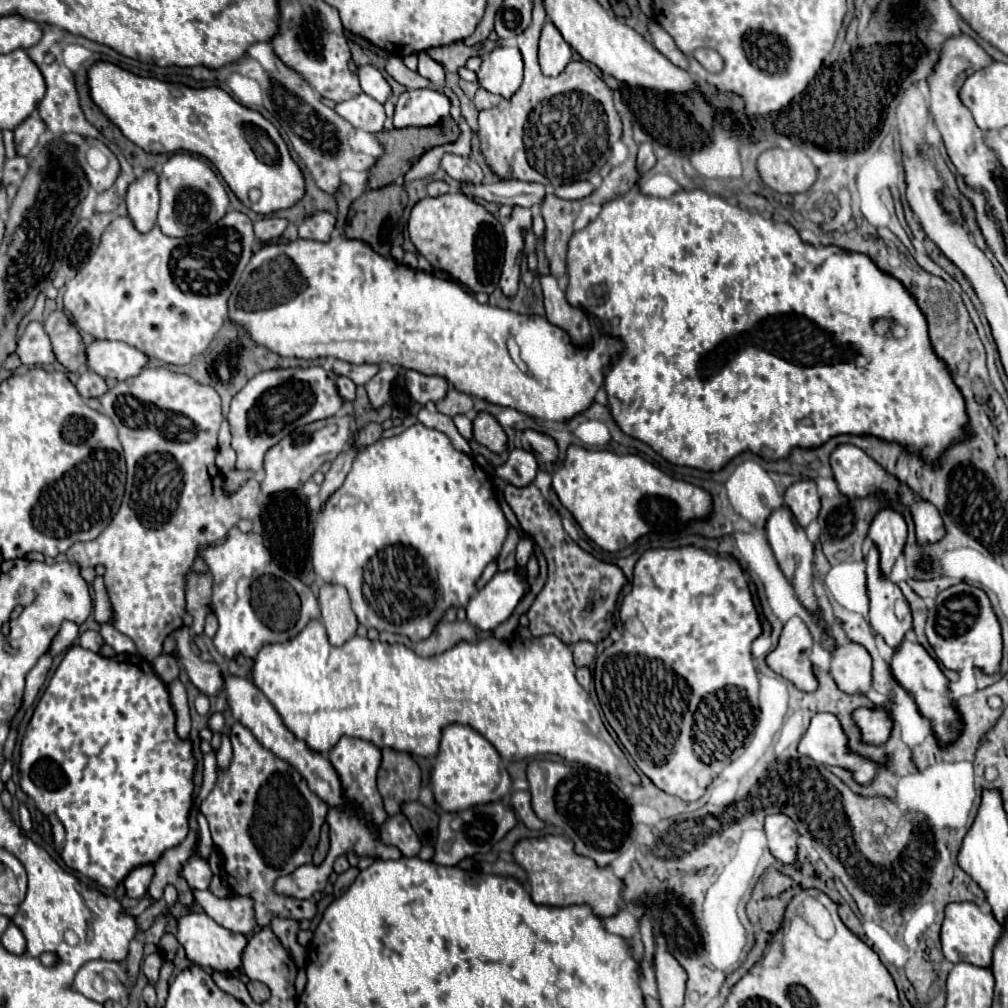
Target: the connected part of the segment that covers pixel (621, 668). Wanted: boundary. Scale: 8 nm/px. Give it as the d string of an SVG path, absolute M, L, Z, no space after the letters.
M680 546L680 548L654 548L646 550L636 566L634 566L634 578L630 592L622 598L620 604L620 620L622 620L622 638L614 642L610 648L606 648L598 658L594 666L594 680L596 680L596 694L602 706L602 712L614 732L618 734L620 742L628 750L628 754L634 758L638 768L664 792L678 796L682 800L698 800L708 784L722 772L726 764L736 758L740 752L746 736L754 728L754 720L758 716L758 674L752 662L752 642L762 634L762 622L754 608L754 600L748 588L748 580L744 576L742 566L734 556L720 556L706 552L696 546Z

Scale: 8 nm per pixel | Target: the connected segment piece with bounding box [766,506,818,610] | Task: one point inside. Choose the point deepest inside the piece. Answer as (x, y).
(794, 553)

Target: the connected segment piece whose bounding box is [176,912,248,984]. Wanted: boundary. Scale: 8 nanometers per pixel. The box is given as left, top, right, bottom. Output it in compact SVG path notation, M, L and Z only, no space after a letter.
M190 912L188 916L182 916L178 920L178 934L176 934L178 942L184 946L186 956L196 962L202 968L212 968L218 970L222 974L234 976L238 980L242 980L244 984L248 982L246 974L242 972L242 954L244 948L248 944L248 938L244 934L236 934L226 930L224 926L216 924L206 912Z

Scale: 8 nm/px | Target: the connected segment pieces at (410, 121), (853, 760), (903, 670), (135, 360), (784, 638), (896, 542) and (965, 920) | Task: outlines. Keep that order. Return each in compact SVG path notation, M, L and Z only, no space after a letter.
M434 88L406 90L400 94L394 112L394 128L434 126L440 118L450 114L450 98Z
M822 712L810 720L806 734L798 744L798 752L824 766L844 766L852 770L860 784L868 784L874 778L876 764L852 754L846 746L846 736L834 714Z
M902 640L898 648L894 648L894 656L890 662L890 670L894 674L894 678L914 694L918 708L922 710L922 714L930 720L934 734L938 736L940 744L948 744L952 742L952 738L956 738L956 734L960 734L960 714L956 714L956 708L952 706L950 698L948 698L948 680L942 674L938 662L918 644L918 642L910 642L910 640Z
M94 340L84 346L86 368L96 372L102 378L124 380L136 376L148 362L146 354L140 350L132 350L132 346L124 342L110 340Z
M792 618L784 624L784 632L780 636L778 648L772 650L766 658L768 666L790 680L802 692L814 692L818 688L818 680L810 662L812 650L812 634L802 618Z
M894 508L880 510L872 520L868 536L874 540L874 544L880 550L880 568L884 576L890 574L896 558L902 554L906 534L908 534L908 524L904 516Z
M952 902L944 908L944 922L940 930L942 952L950 962L976 962L976 966L990 966L992 946L1000 938L1002 926L992 912L982 912L974 902Z

